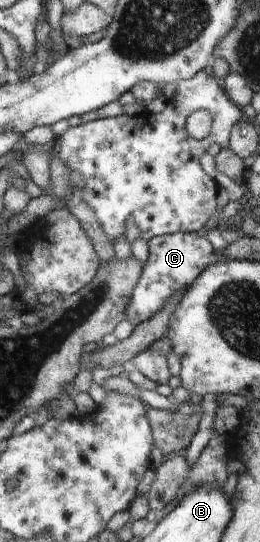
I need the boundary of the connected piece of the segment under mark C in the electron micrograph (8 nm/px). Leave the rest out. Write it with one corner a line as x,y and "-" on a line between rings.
183,232
160,235
148,241
149,255
142,267
141,277
133,288
126,307
126,318
133,327
151,319
165,302
171,300
176,292
187,290
199,277
207,264
212,262
214,246
207,236
198,232

